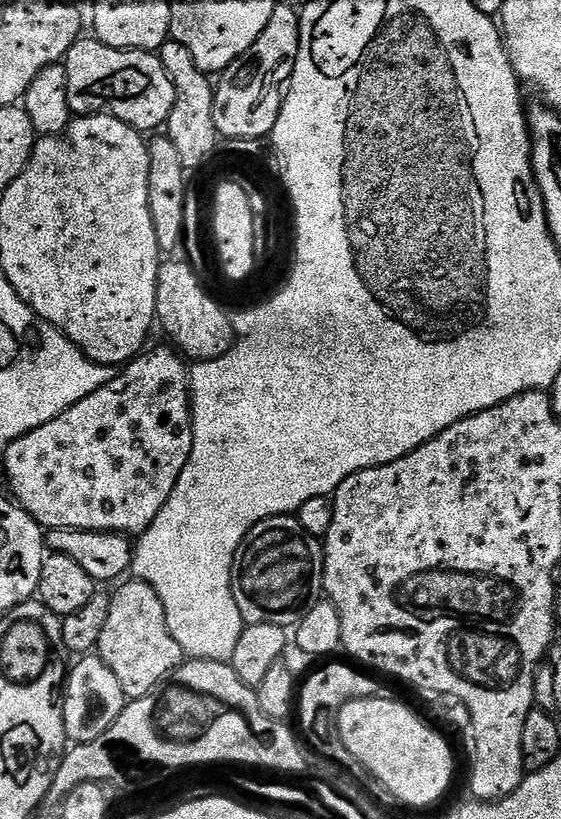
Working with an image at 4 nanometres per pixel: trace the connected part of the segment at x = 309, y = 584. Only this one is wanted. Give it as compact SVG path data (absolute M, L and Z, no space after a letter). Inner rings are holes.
M295 515L271 516L246 534L242 546L236 552L232 563L232 593L234 602L242 614L245 625L273 624L285 630L300 623L300 620L318 603L322 596L322 584L317 578L324 575L324 545L306 530L302 530Z

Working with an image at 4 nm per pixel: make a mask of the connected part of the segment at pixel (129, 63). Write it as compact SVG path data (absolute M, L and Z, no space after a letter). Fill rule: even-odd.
M81 38L63 61L68 97L76 116L113 116L141 134L163 129L174 110L176 91L159 55L111 48L95 38Z

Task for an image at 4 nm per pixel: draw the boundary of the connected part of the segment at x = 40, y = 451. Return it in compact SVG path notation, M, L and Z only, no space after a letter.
M171 347L168 348L156 348L153 352L151 350L145 351L121 371L125 371L121 376L120 373L113 375L112 381L106 386L94 390L94 394L82 398L82 402L70 406L70 410L58 414L58 418L38 426L33 432L20 436L3 449L4 472L8 475L9 486L12 487L13 493L11 492L11 495L14 497L15 503L32 516L41 528L45 530L73 528L74 530L90 530L91 532L119 532L121 534L136 532L135 534L143 534L152 525L154 518L158 518L162 506L166 506L166 498L170 498L170 494L178 482L178 474L182 474L182 470L190 458L190 450L192 449L190 368Z

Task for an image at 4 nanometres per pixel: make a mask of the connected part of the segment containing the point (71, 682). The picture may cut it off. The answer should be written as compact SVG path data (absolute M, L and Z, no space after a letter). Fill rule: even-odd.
M89 654L77 659L71 665L67 681L64 685L64 734L72 744L94 742L114 726L118 714L122 714L126 697L122 690L122 682L106 666L99 655Z

